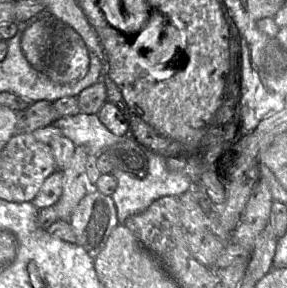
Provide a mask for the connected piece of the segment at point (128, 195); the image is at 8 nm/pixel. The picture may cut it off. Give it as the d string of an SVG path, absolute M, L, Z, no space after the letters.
M147 149L145 153L148 160L148 173L143 178L138 178L120 169L114 169L111 173L117 179L117 188L111 197L116 206L119 224L124 224L128 217L145 211L161 197L180 196L192 188L192 182L186 174L168 168L167 158Z

